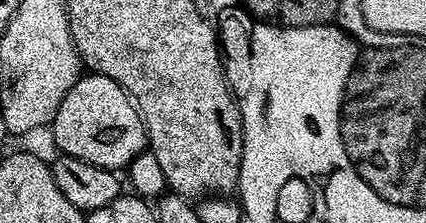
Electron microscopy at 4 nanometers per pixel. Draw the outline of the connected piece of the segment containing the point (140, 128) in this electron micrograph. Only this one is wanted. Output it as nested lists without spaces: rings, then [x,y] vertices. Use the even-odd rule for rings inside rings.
[[[92,73],[82,74],[77,84],[63,97],[63,105],[55,113],[51,124],[53,143],[62,155],[87,161],[96,167],[128,168],[138,154],[147,147],[145,126],[137,111],[137,104],[111,77]]]

